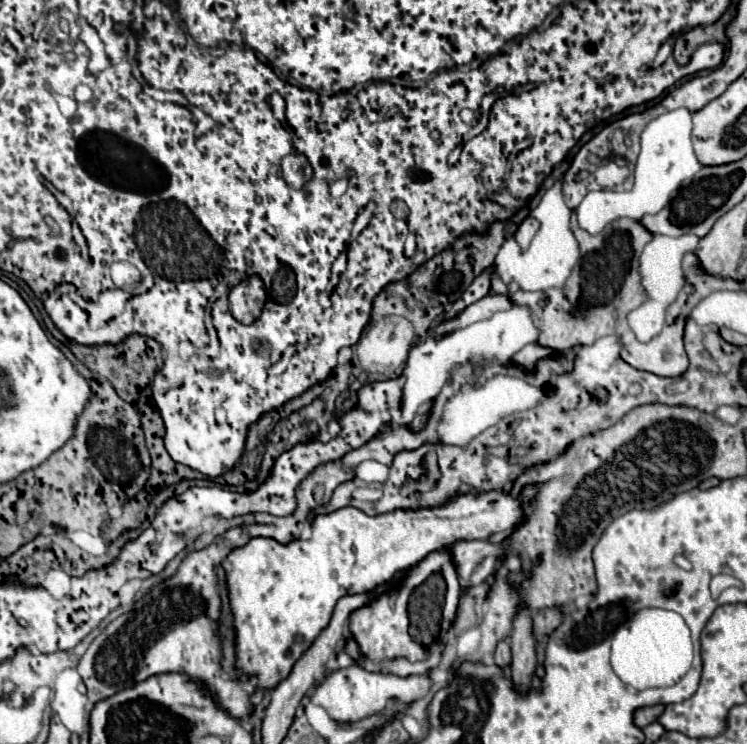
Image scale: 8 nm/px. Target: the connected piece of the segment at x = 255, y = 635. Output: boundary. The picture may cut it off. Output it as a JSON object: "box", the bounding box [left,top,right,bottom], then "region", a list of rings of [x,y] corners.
{"box":[228,493,522,689],"region":[[[468,493],[450,501],[444,507],[436,509],[416,509],[416,511],[394,511],[386,515],[364,515],[354,507],[338,509],[330,515],[320,515],[312,521],[312,539],[308,541],[292,541],[288,545],[280,545],[274,539],[250,539],[250,543],[242,549],[234,549],[228,557],[232,571],[228,573],[228,589],[230,589],[230,607],[234,613],[236,627],[236,655],[238,655],[238,671],[244,675],[256,675],[260,681],[260,689],[276,687],[282,679],[288,677],[294,663],[302,657],[302,653],[312,645],[322,629],[330,623],[334,605],[340,597],[352,593],[372,591],[376,585],[390,581],[400,571],[416,565],[432,551],[442,547],[450,547],[458,541],[484,539],[494,531],[512,529],[522,517],[522,507],[518,497],[504,493]]]}

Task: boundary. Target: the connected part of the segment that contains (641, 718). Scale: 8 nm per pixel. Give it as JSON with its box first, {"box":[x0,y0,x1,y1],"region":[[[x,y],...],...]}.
{"box":[634,705,664,727],"region":[[[650,705],[650,707],[640,707],[634,711],[634,725],[636,727],[646,727],[658,719],[658,715],[664,711],[664,705]]]}

